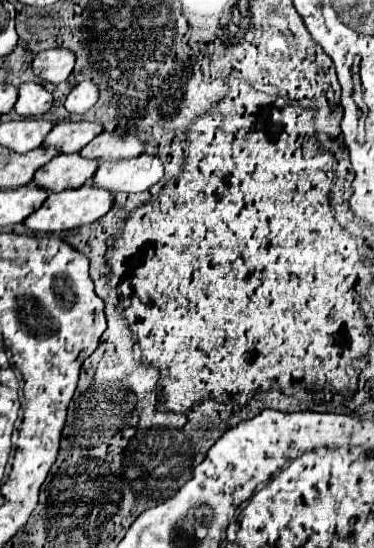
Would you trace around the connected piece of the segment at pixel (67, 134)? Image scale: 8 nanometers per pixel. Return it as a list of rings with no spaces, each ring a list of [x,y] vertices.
[[[59,121],[43,141],[45,147],[55,147],[61,153],[81,151],[93,137],[103,131],[97,121]]]

